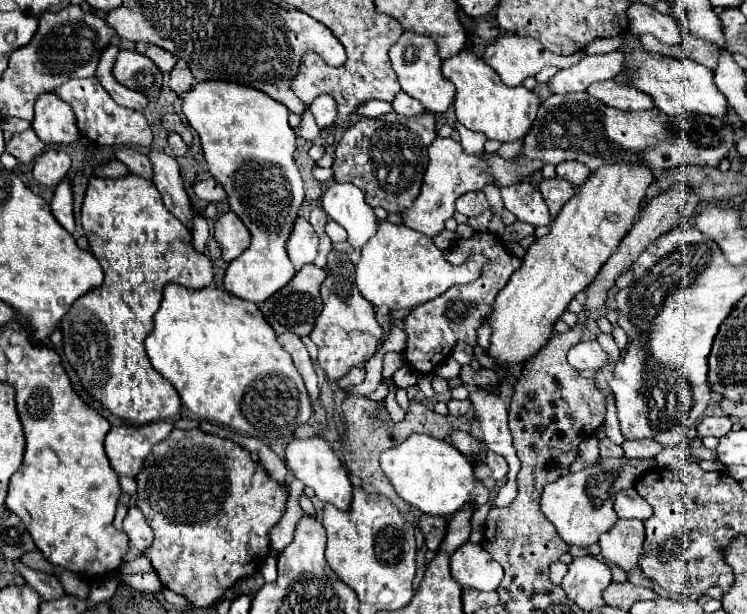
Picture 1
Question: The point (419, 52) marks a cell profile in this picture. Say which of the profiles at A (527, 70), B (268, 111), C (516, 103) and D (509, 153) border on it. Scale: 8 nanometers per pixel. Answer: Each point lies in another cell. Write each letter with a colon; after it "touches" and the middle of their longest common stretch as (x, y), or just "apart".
A: apart
B: apart
C: touches (449, 80)
D: apart

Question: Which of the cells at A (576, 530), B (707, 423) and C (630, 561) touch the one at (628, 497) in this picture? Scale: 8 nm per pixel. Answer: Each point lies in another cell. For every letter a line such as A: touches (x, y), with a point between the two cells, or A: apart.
A: touches (614, 499)
B: apart
C: touches (631, 517)

